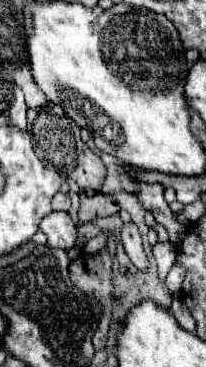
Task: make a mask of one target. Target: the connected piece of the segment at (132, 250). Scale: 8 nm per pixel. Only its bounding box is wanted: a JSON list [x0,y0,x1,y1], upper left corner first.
[121,221,147,269]

